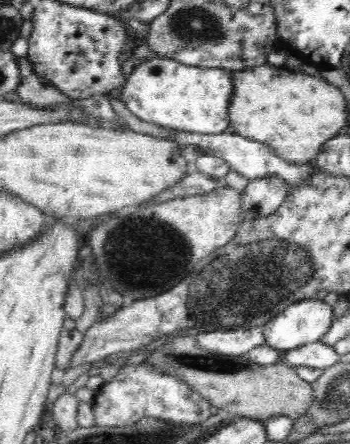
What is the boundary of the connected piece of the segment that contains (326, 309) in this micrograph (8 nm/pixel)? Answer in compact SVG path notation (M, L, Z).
M316 297L288 305L263 326L266 343L280 351L320 341L333 323L333 308Z

